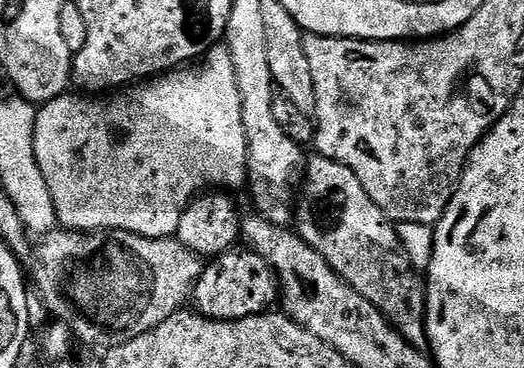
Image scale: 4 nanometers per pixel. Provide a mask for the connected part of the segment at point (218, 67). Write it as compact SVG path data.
M227 45L212 47L206 55L204 64L202 70L177 68L159 75L155 80L133 85L111 96L75 98L72 92L68 92L39 107L36 115L34 148L38 156L38 168L42 168L42 176L46 176L46 184L50 184L50 196L54 196L57 223L63 229L81 232L128 230L132 234L141 234L147 238L166 238L178 228L182 220L182 212L197 194L209 188L232 188L228 186L243 187L245 185L248 176L248 145L246 144L246 128L242 124L242 96L238 92L238 76L234 72L234 60L230 56Z

